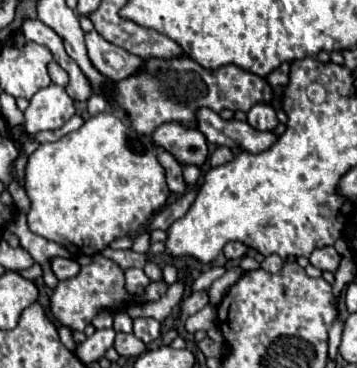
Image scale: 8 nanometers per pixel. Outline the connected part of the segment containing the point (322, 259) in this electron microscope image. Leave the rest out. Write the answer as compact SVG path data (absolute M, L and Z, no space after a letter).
M323 247L323 249L315 249L309 257L311 265L315 265L321 271L331 271L335 273L341 261L341 255L335 251L335 247Z

